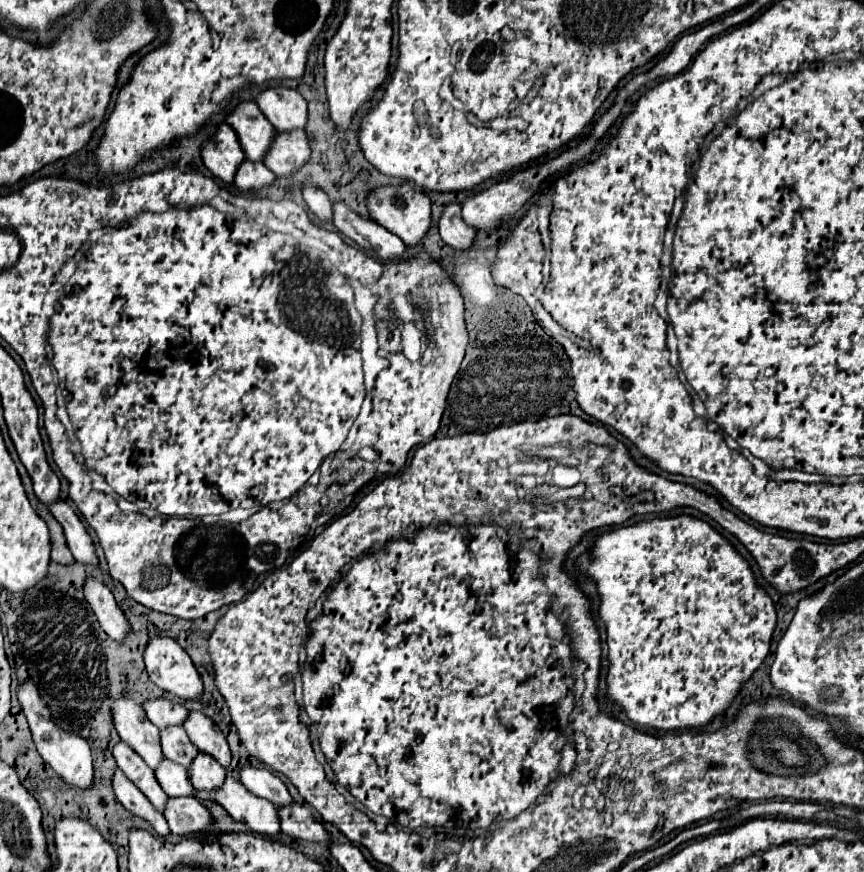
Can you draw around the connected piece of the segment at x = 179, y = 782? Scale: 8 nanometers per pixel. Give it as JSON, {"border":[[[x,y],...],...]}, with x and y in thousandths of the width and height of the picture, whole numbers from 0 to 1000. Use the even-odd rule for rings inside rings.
{"border":[[[190,870],[190,877],[178,884],[183,898],[194,909],[194,914],[225,914],[227,905],[218,891],[215,882],[208,882],[208,877],[199,877],[199,873]]]}

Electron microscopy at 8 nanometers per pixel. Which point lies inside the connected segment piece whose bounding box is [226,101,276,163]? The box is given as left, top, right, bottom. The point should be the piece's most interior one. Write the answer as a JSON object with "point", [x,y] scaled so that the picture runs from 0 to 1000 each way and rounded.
{"point":[296,153]}

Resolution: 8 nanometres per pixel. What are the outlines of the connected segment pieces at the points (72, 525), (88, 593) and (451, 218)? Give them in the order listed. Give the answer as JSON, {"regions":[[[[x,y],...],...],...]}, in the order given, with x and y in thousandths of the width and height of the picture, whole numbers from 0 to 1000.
{"regions":[[[[67,575],[65,579],[58,581],[58,586],[60,586],[60,591],[67,595],[67,600],[74,604],[76,623],[79,623],[86,641],[93,643],[95,648],[116,650],[109,620],[106,620],[104,611],[100,609],[100,602],[97,602],[97,600],[93,597],[93,593],[81,584],[81,579],[79,579],[76,575]]],[[[102,664],[97,671],[97,685],[104,692],[104,696],[109,698],[118,721],[134,735],[134,737],[144,737],[146,731],[150,728],[153,719],[148,714],[148,710],[144,708],[144,701],[134,694],[134,687],[130,682],[130,678],[118,671],[111,664]]],[[[521,233],[514,240],[514,244],[507,253],[507,263],[509,263],[512,276],[528,288],[530,286],[532,288],[544,288],[551,279],[551,265],[537,256],[530,233]]]]}

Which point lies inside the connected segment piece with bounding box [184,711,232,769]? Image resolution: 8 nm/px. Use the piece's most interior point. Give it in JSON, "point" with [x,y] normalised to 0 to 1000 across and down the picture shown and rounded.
{"point":[236,841]}

